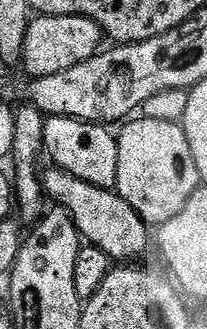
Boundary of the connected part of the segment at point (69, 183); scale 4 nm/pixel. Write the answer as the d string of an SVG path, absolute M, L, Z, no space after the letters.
M51 170L43 173L42 188L57 200L67 213L77 232L89 245L96 245L112 262L136 262L140 256L140 240L149 239L150 228L134 214L134 210L115 191L99 184L87 184L68 172Z

